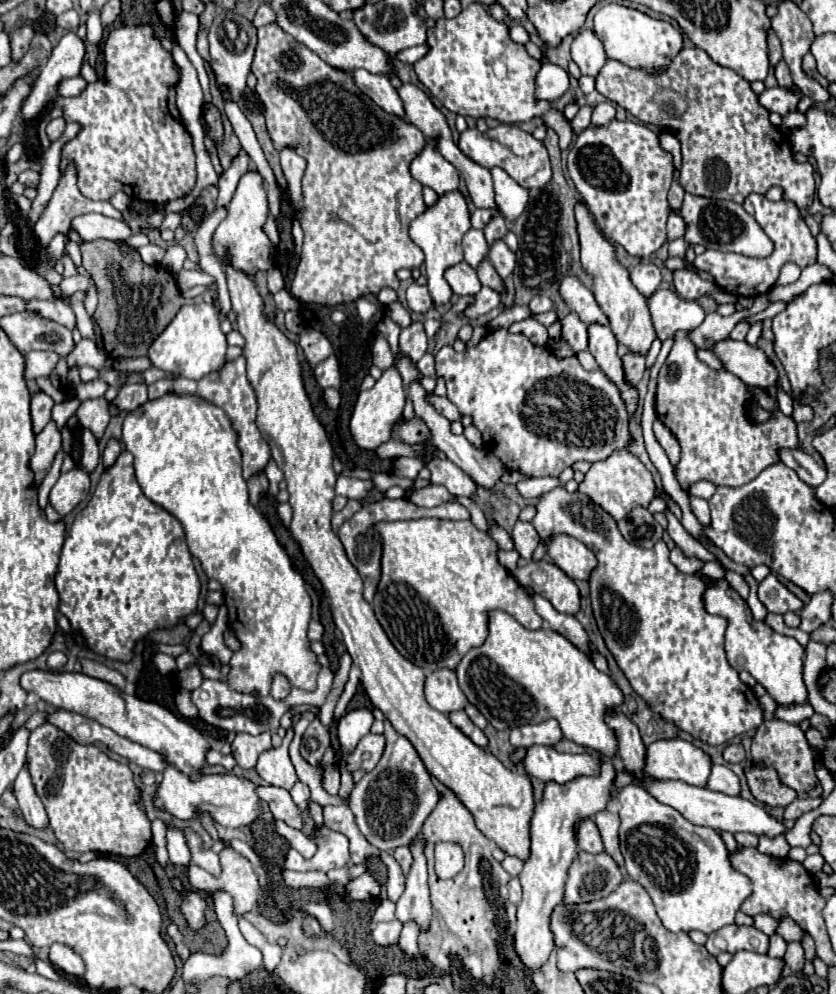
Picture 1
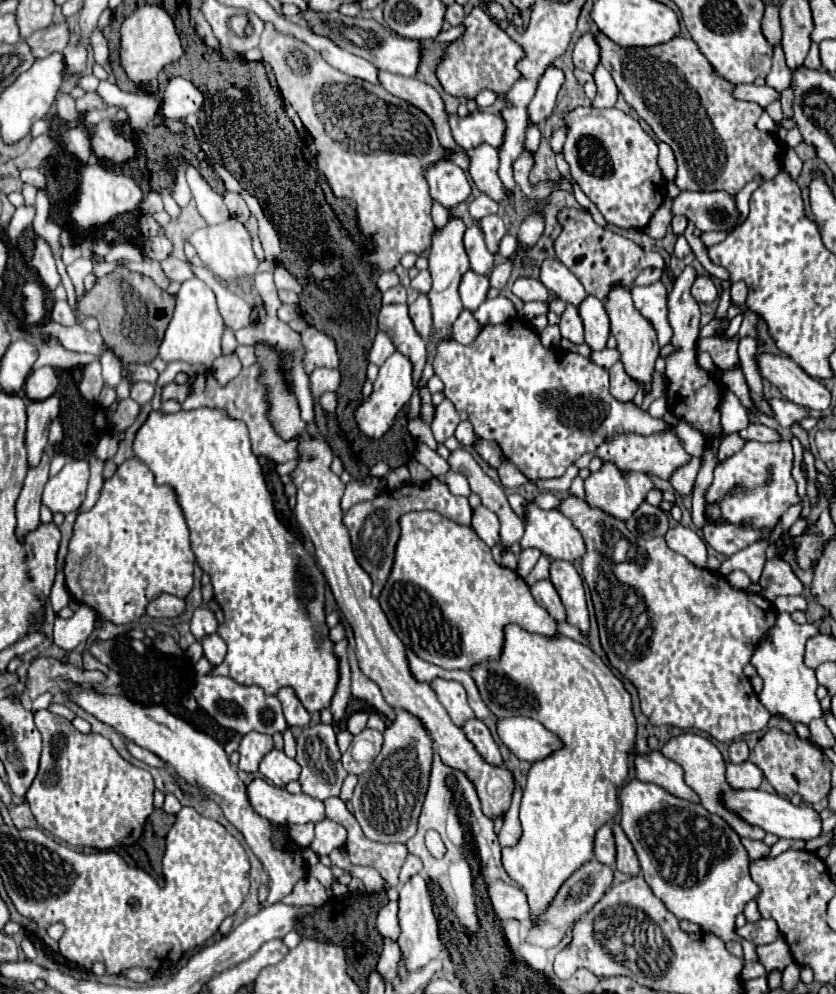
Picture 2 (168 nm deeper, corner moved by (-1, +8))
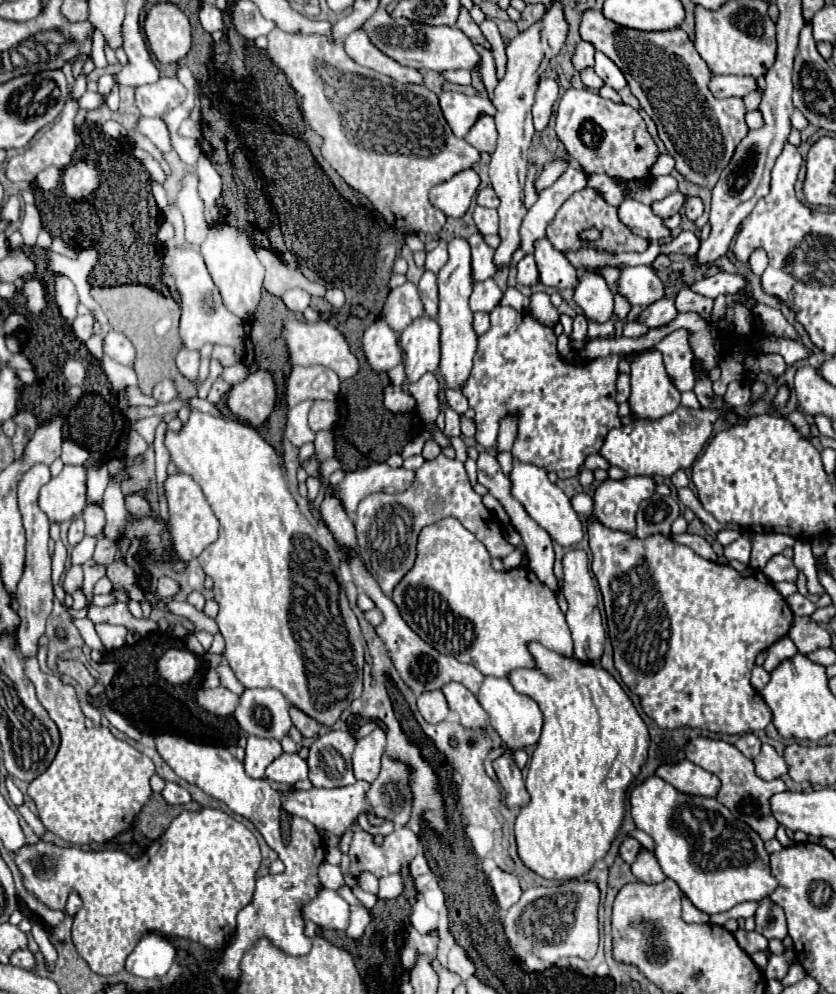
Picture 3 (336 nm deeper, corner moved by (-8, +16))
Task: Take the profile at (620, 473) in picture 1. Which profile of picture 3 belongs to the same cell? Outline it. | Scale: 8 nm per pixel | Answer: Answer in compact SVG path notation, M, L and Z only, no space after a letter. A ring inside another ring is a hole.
M650 476L604 480L594 492L594 516L608 528L634 532L634 516L642 500L652 496L656 484Z

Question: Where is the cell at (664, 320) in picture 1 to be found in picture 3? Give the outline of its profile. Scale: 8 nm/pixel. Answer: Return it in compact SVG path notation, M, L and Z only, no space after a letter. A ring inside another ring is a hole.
M650 266L624 268L620 280L620 294L630 300L630 304L650 306L664 298L664 282Z

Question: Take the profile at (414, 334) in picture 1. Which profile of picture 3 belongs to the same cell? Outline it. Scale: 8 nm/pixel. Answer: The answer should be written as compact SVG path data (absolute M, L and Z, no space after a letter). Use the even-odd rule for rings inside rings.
M424 272L420 284L418 284L418 290L420 290L420 298L422 298L422 304L424 304L424 312L432 318L436 318L436 312L438 312L438 288L436 288L436 274L432 272Z

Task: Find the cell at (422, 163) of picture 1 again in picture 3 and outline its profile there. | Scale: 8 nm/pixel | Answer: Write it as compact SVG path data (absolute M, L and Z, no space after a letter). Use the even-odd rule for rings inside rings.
M466 168L452 176L448 182L440 182L430 190L430 202L440 208L446 216L460 218L470 206L472 196L476 194L480 186L480 176L472 170Z

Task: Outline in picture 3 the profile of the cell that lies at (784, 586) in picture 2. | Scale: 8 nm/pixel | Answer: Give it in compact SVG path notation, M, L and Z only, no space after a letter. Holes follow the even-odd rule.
M776 554L768 560L766 568L762 570L772 582L796 582L800 570L794 566L792 558Z

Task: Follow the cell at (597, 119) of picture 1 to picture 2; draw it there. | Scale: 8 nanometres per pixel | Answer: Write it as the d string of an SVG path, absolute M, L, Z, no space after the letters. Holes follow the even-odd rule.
M597 64L595 72L593 72L593 78L595 78L595 86L597 86L597 96L593 100L593 106L595 108L615 106L619 92L617 92L617 86L615 86L611 74L601 64Z

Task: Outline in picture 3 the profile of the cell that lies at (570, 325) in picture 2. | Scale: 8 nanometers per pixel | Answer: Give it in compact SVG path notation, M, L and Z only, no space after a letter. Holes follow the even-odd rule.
M578 314L574 318L574 330L572 330L572 340L586 340L588 338L588 320L584 314Z

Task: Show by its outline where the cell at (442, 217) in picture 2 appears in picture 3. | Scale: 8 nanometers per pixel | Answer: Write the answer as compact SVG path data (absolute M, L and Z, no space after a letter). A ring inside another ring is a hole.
M440 238L438 240L438 246L432 250L432 252L428 252L426 254L426 270L430 270L430 272L434 272L434 274L438 274L440 272L440 268L446 264L446 260L448 260L448 252L446 252L446 240L444 238Z

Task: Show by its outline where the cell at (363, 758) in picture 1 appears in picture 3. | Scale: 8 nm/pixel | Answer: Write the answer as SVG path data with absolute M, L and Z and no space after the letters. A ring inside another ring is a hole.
M376 726L368 736L358 740L356 750L352 754L356 780L372 782L378 776L384 746L386 746L386 734L384 734L384 730L380 726Z

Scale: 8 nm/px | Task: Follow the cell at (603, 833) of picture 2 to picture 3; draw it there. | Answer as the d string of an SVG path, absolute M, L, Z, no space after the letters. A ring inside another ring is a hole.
M626 836L626 838L620 842L618 856L620 856L624 862L632 864L632 862L636 860L636 854L638 854L638 850L640 850L640 842L638 842L638 840L634 840L632 836Z

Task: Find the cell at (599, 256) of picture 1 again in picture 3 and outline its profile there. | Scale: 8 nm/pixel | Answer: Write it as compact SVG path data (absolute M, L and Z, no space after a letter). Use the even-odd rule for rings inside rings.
M658 350L636 352L630 360L630 370L632 370L630 372L632 376L630 406L636 418L662 418L680 406L680 390L670 382L662 362L662 354Z

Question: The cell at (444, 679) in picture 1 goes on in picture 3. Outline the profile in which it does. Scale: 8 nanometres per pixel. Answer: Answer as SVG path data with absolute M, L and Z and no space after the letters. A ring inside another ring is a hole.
M456 682L446 684L442 692L448 700L450 710L460 716L460 724L464 728L484 728L488 716L484 708L480 708L480 702L476 700L476 696L468 688L464 688L464 684L456 684Z

